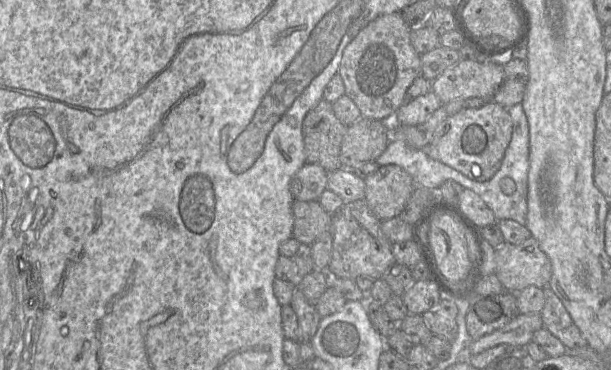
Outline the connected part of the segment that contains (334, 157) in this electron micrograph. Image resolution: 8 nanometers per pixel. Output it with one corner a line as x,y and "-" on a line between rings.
322,99
303,120
306,163
318,164
327,172
341,169
341,144
347,127
336,117
332,104

